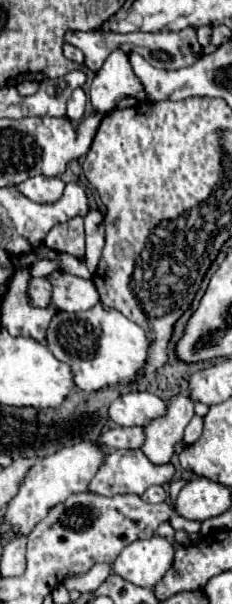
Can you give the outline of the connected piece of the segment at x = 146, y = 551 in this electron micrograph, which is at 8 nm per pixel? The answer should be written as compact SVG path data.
M161 536L135 540L117 556L113 572L137 586L153 588L171 568L173 552L175 546Z

